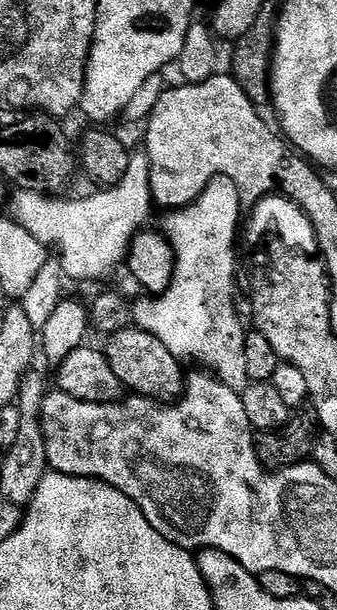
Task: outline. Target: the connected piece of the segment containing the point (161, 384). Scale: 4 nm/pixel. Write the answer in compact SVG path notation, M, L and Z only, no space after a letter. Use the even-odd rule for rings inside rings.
M129 328L111 335L107 339L108 346L103 347L105 356L108 357L110 368L114 376L120 381L121 387L128 386L133 395L150 398L165 404L171 403L180 397L186 385L186 370L183 370L181 359L175 358L158 340L158 336L150 336L150 332Z

